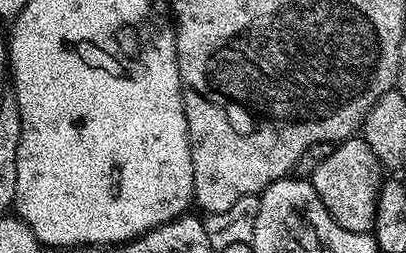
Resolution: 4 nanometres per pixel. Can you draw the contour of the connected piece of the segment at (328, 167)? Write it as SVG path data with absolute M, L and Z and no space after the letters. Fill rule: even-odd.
M353 136L333 145L330 156L326 156L326 160L322 160L318 168L314 168L310 181L326 212L330 212L330 216L334 216L334 220L342 224L346 232L366 234L374 224L382 181L380 173L380 161L378 156L374 156L374 152L370 152L370 144L366 144L363 137Z

